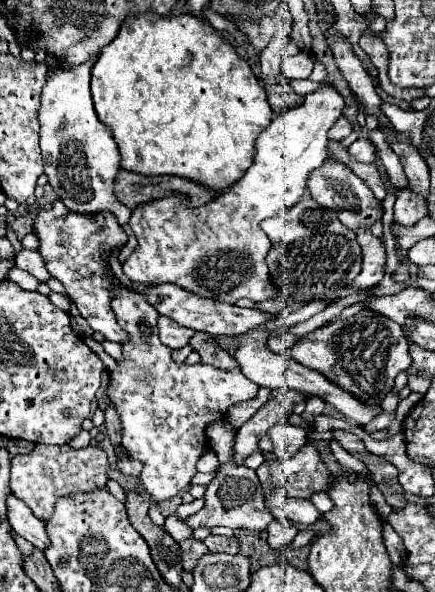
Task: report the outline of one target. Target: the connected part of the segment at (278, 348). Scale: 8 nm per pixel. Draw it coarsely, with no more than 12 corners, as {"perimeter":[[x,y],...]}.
{"perimeter":[[293,334],[267,340],[271,352],[285,354],[293,346]]}

